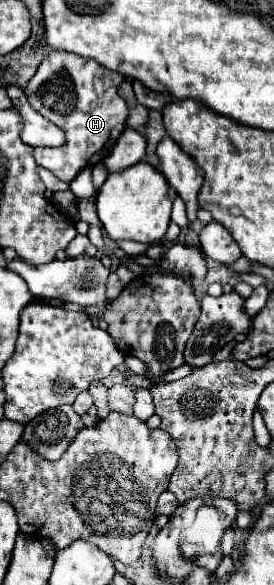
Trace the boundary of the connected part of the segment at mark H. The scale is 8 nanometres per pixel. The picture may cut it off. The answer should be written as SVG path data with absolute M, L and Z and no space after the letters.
M52 51L38 67L38 73L26 85L30 105L48 121L66 131L66 141L60 147L37 147L33 157L38 165L70 183L82 169L100 163L112 153L120 133L126 129L128 105L118 97L118 87L124 81L120 73L108 71L94 59L84 59L66 51Z

